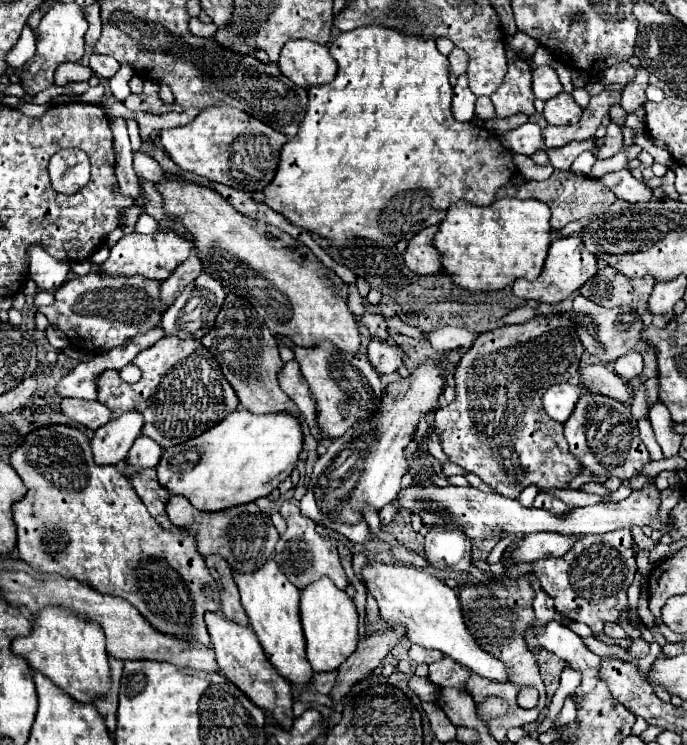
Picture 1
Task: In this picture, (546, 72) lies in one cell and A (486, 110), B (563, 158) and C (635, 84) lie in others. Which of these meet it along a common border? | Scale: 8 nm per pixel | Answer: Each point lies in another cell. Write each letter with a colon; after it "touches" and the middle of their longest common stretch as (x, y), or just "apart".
A: apart
B: apart
C: apart

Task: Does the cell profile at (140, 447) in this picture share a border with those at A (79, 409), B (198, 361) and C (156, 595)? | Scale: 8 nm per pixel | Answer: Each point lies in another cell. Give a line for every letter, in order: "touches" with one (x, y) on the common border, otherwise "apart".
A: apart
B: touches (153, 441)
C: touches (122, 473)

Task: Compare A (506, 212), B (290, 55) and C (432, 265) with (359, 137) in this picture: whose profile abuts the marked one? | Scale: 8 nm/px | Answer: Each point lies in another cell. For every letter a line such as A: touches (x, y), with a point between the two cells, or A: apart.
A: touches (465, 202)
B: touches (335, 74)
C: touches (423, 229)

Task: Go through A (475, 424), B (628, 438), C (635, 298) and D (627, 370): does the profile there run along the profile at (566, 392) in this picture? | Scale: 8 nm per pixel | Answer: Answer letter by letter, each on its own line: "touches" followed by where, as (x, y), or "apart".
A: touches (542, 402)
B: touches (573, 408)
C: apart
D: apart

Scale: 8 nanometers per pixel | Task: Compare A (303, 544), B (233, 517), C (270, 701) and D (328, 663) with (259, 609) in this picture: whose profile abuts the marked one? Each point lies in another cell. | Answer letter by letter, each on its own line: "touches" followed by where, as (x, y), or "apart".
A: touches (285, 574)
B: touches (254, 571)
C: touches (267, 657)
D: touches (303, 634)

